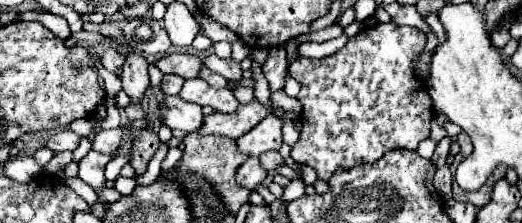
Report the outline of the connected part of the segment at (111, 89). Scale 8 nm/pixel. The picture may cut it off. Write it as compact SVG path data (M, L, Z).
M100 59L95 60L95 67L99 76L102 78L105 91L109 96L116 96L116 94L122 89L121 80L115 74L108 72L102 65Z

